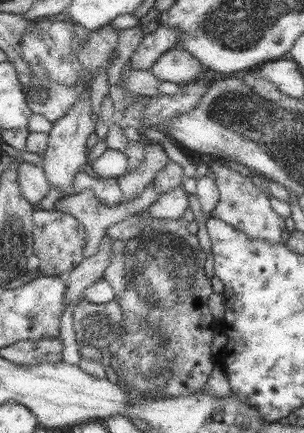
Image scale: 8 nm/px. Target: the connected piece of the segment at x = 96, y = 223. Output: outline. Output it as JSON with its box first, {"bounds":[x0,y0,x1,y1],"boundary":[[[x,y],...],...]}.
{"bounds":[54,183,158,257],"boundary":[[[149,183],[147,187],[135,198],[130,201],[124,201],[119,205],[105,206],[98,203],[95,199],[95,194],[92,189],[85,189],[79,193],[63,196],[54,203],[54,209],[58,212],[63,212],[76,218],[76,220],[85,226],[85,249],[82,249],[85,257],[91,257],[98,252],[100,243],[102,242],[104,231],[108,227],[115,225],[119,220],[123,221],[130,217],[133,212],[145,211],[157,198],[158,193],[155,191],[154,185]]]}

